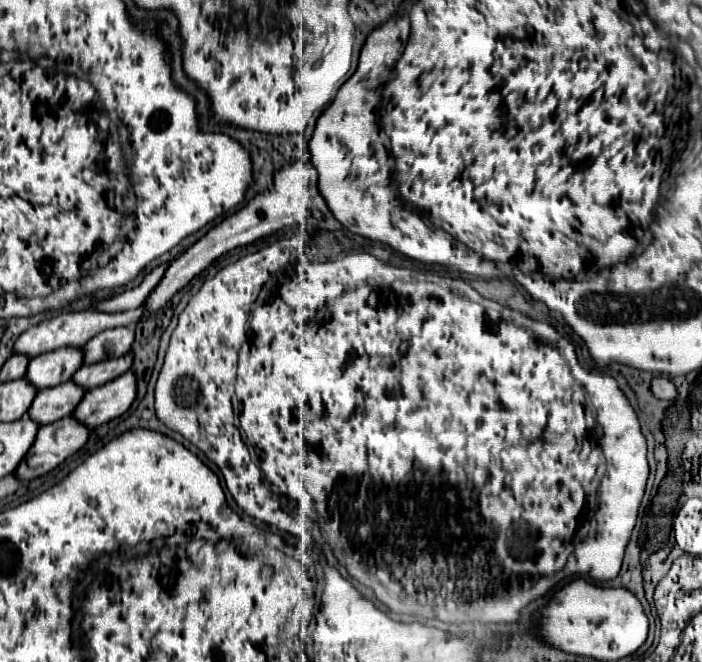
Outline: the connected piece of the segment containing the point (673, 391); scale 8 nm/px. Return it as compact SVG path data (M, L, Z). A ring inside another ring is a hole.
M654 377L652 379L652 393L664 401L672 401L678 397L678 389L668 377Z

